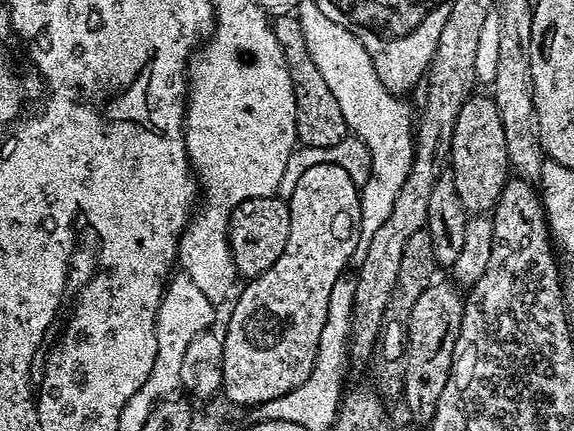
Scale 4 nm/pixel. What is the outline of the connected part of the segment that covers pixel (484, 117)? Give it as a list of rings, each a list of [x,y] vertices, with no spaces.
[[[471,96],[457,114],[457,127],[453,127],[449,162],[449,172],[457,183],[457,196],[461,198],[461,207],[465,207],[469,215],[490,214],[509,180],[507,144],[505,127],[501,127],[501,111],[494,96],[479,96]]]

